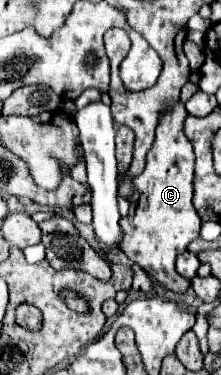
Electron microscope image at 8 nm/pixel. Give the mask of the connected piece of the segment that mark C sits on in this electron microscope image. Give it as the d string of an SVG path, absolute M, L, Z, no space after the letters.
M179 101L171 111L165 111L159 117L159 127L155 131L155 143L147 153L145 171L133 179L133 195L129 197L131 215L127 223L121 223L125 233L121 249L135 261L151 279L161 287L185 293L191 285L189 279L181 277L175 271L175 257L187 249L191 241L199 237L201 217L193 207L193 147L183 133L183 123L187 117L185 105Z

